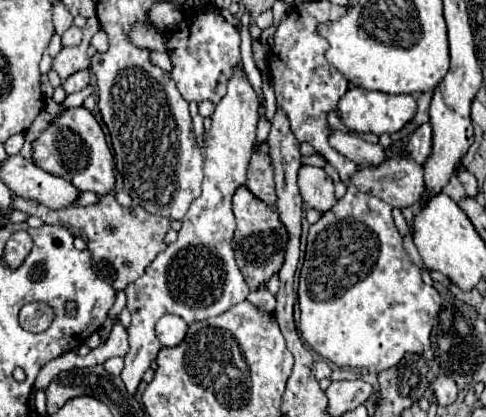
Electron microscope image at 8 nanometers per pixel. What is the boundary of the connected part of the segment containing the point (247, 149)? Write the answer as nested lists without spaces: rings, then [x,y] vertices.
[[[234,71],[228,93],[216,105],[216,111],[212,115],[212,129],[204,135],[206,155],[202,195],[190,205],[186,217],[182,219],[178,241],[168,245],[168,249],[148,265],[144,275],[126,287],[126,307],[132,313],[132,323],[128,327],[130,349],[126,353],[126,365],[120,377],[132,395],[136,393],[142,375],[162,347],[154,333],[154,325],[162,315],[182,315],[186,323],[202,321],[226,313],[232,305],[244,301],[250,291],[234,261],[232,235],[236,223],[230,203],[236,187],[246,183],[246,171],[254,151],[258,119],[258,95],[248,83],[246,73]]]

